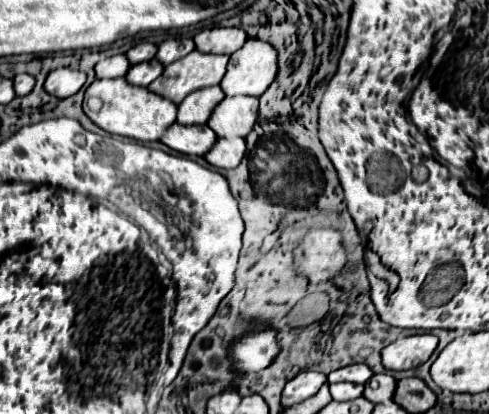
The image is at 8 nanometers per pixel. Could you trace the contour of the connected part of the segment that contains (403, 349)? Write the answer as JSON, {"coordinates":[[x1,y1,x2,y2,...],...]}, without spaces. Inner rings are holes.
{"coordinates":[[416,334,398,338,382,350,382,364,388,370,410,370,424,364,438,346,434,334]]}

